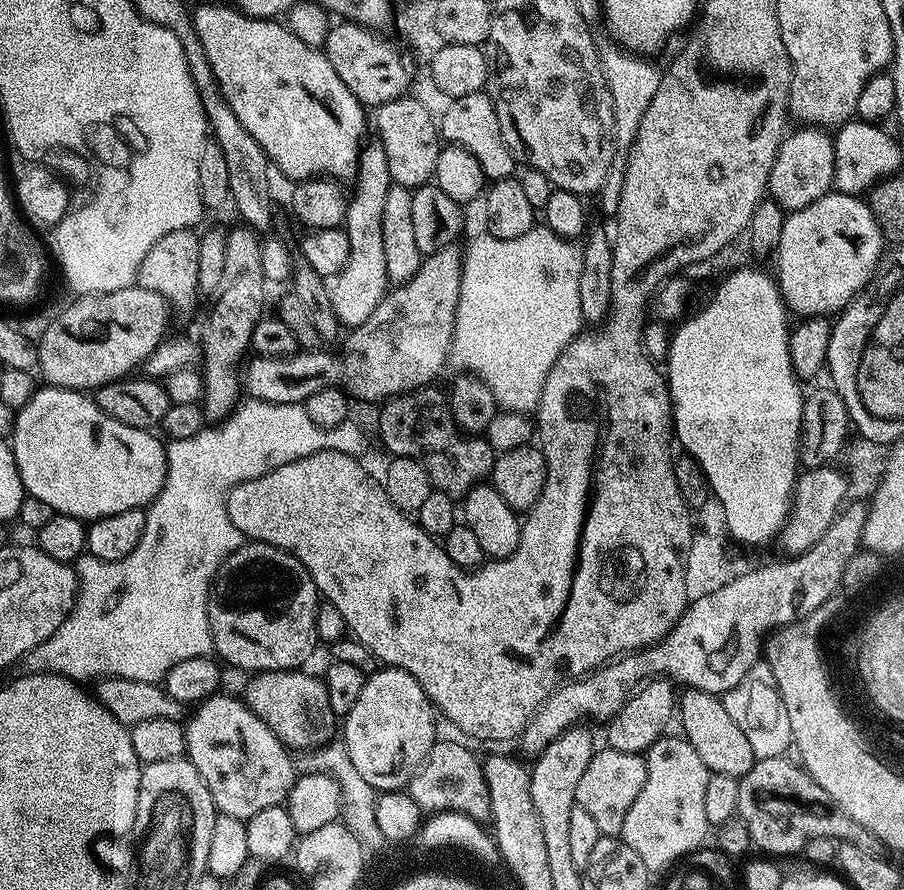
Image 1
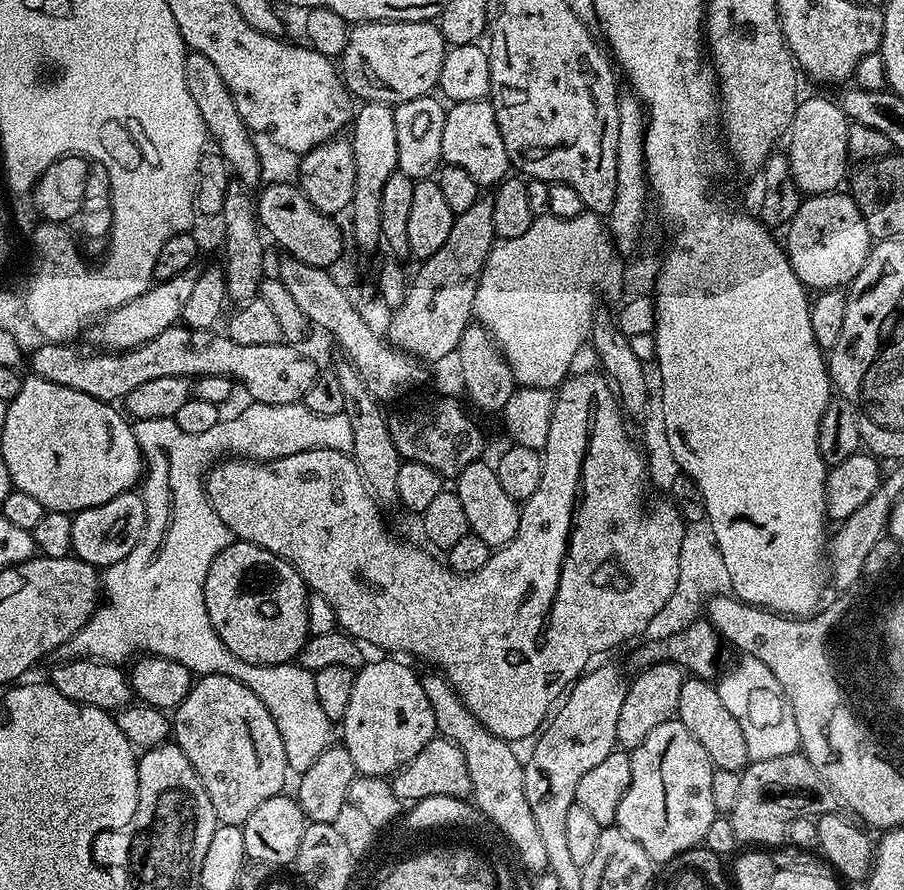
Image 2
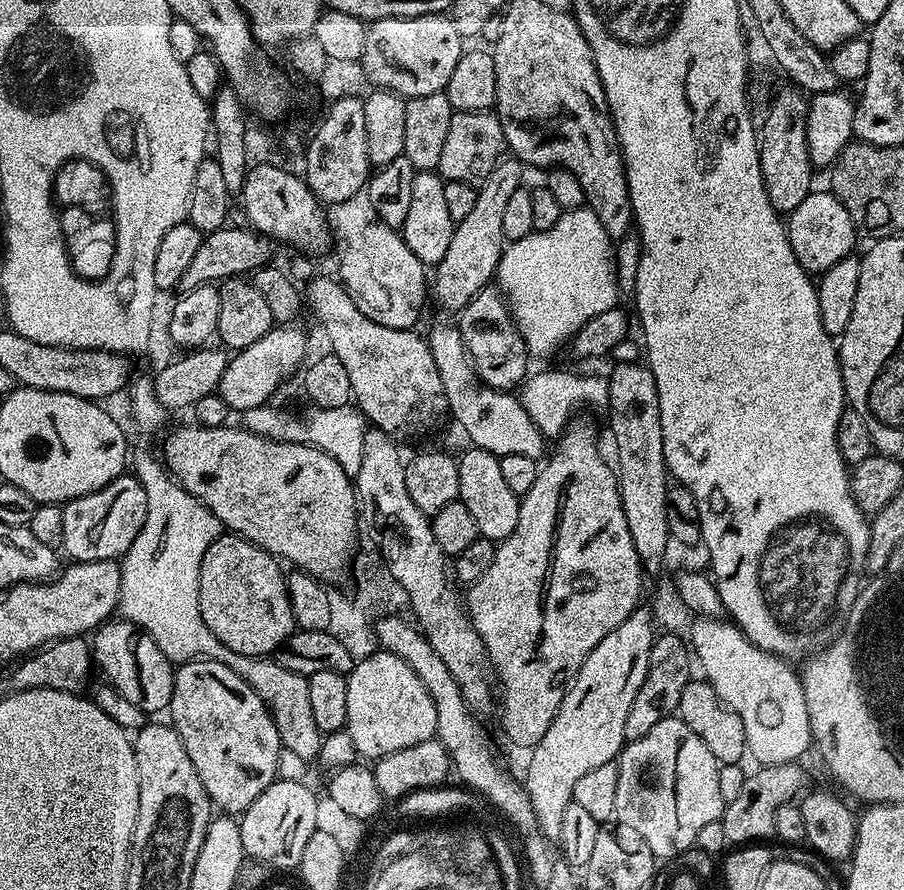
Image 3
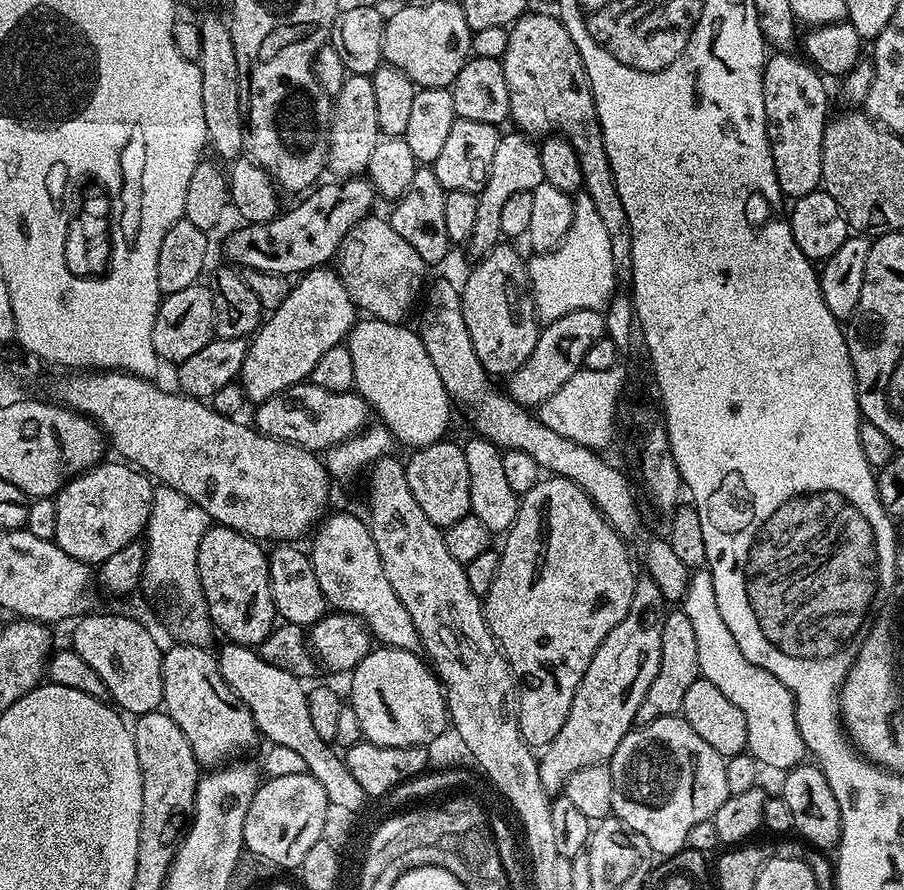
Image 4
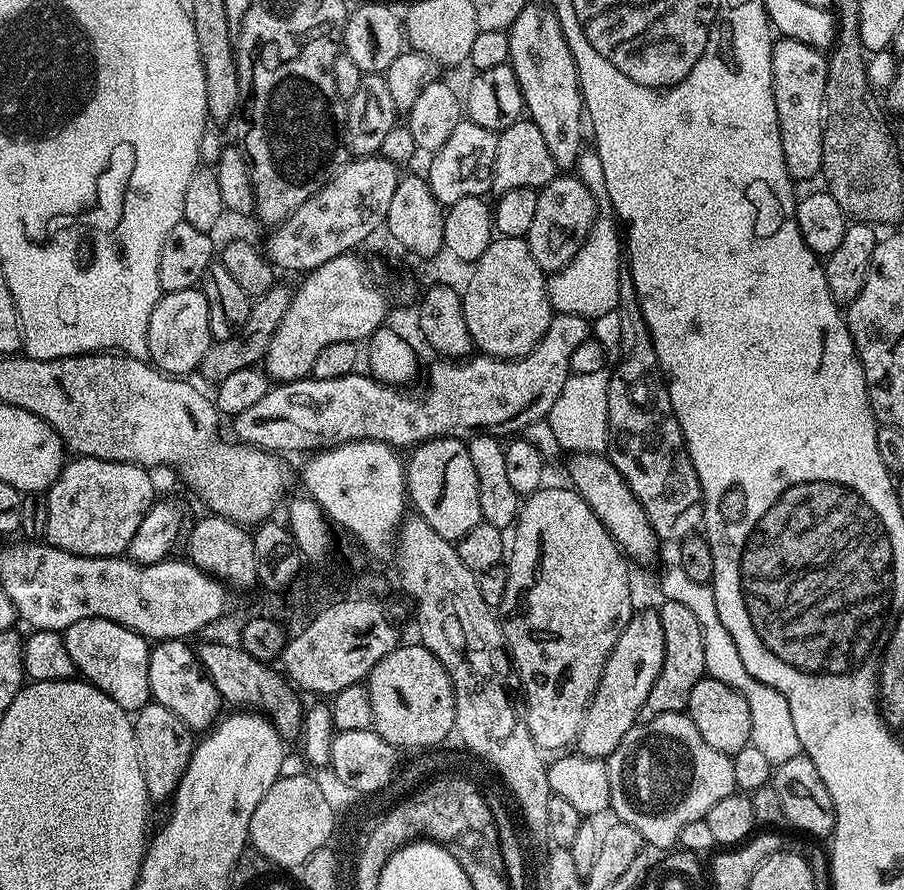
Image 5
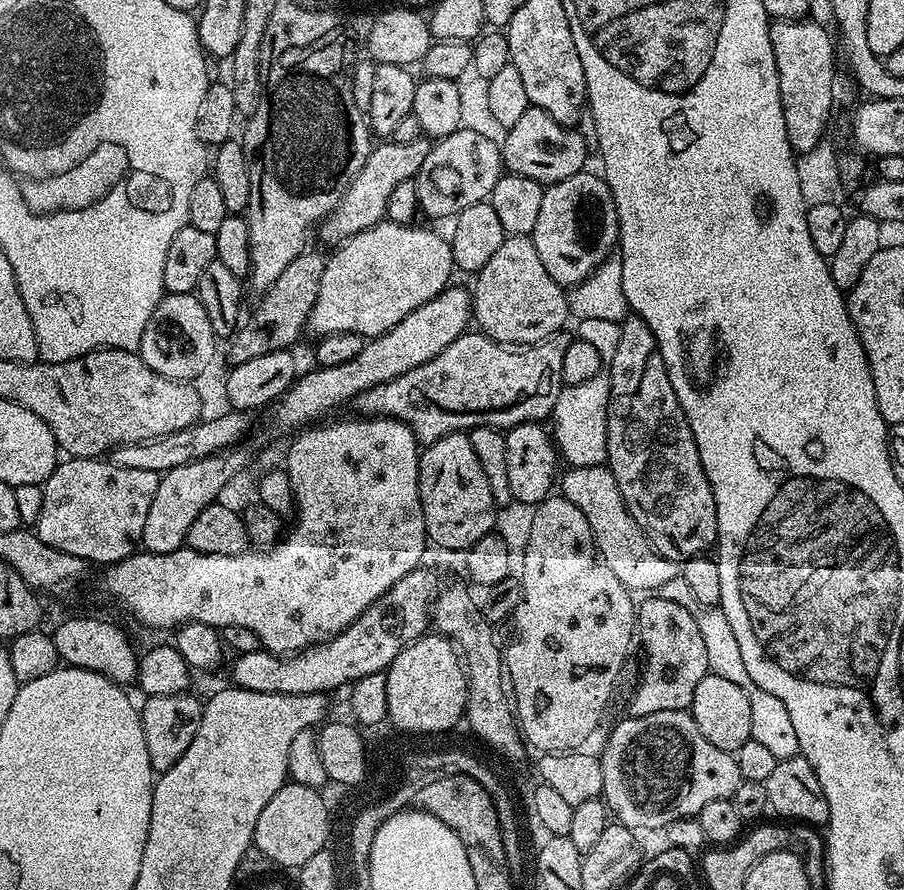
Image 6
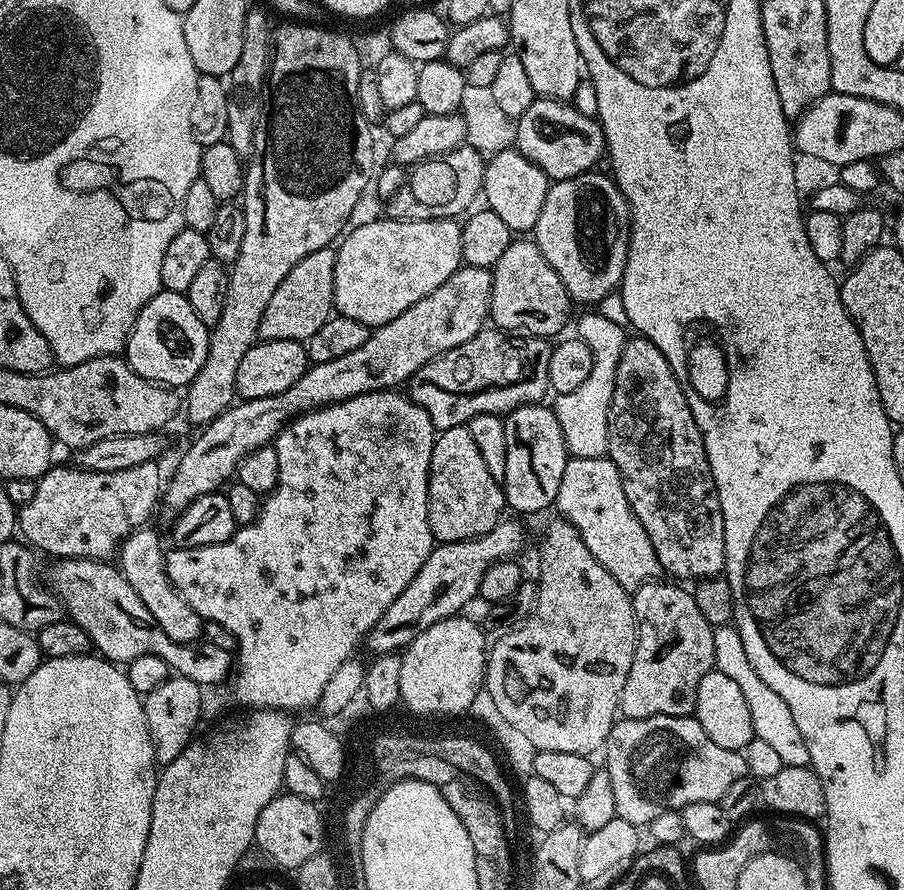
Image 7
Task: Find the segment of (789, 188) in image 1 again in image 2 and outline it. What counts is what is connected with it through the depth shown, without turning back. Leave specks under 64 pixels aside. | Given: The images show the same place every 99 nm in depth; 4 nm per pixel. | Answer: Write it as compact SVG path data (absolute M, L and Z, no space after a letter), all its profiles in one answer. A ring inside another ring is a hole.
M808 96L797 103L796 112L792 115L790 131L786 136L786 141L788 140L786 155L790 162L790 174L801 193L822 196L826 192L837 191L843 180L845 183L850 172L849 127L848 115L840 109L835 99Z

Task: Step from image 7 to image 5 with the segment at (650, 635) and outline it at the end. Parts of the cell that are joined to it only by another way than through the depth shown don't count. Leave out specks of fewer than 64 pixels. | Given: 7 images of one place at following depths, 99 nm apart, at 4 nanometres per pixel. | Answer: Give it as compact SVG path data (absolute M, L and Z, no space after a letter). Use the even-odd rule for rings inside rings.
M664 600L661 605L659 605L658 611L662 618L664 661L662 670L640 711L639 719L641 721L653 720L662 714L671 712L684 712L688 706L690 690L694 690L694 682L704 679L706 675L702 626L698 626L698 618L694 618L694 610L682 606L682 602L677 600Z

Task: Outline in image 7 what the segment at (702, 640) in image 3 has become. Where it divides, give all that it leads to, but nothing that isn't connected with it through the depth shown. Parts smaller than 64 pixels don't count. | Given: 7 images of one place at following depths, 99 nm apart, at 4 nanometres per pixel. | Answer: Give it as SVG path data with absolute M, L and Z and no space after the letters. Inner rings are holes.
M724 624L713 628L715 671L728 675L742 689L746 698L746 706L750 706L750 722L754 722L755 739L766 742L782 757L785 768L790 766L810 765L810 750L806 750L806 738L802 738L802 730L798 730L798 722L794 722L794 714L790 714L790 706L782 702L762 678L758 678L758 670L750 666L750 658L746 658L746 646L742 646L742 634L732 624Z

